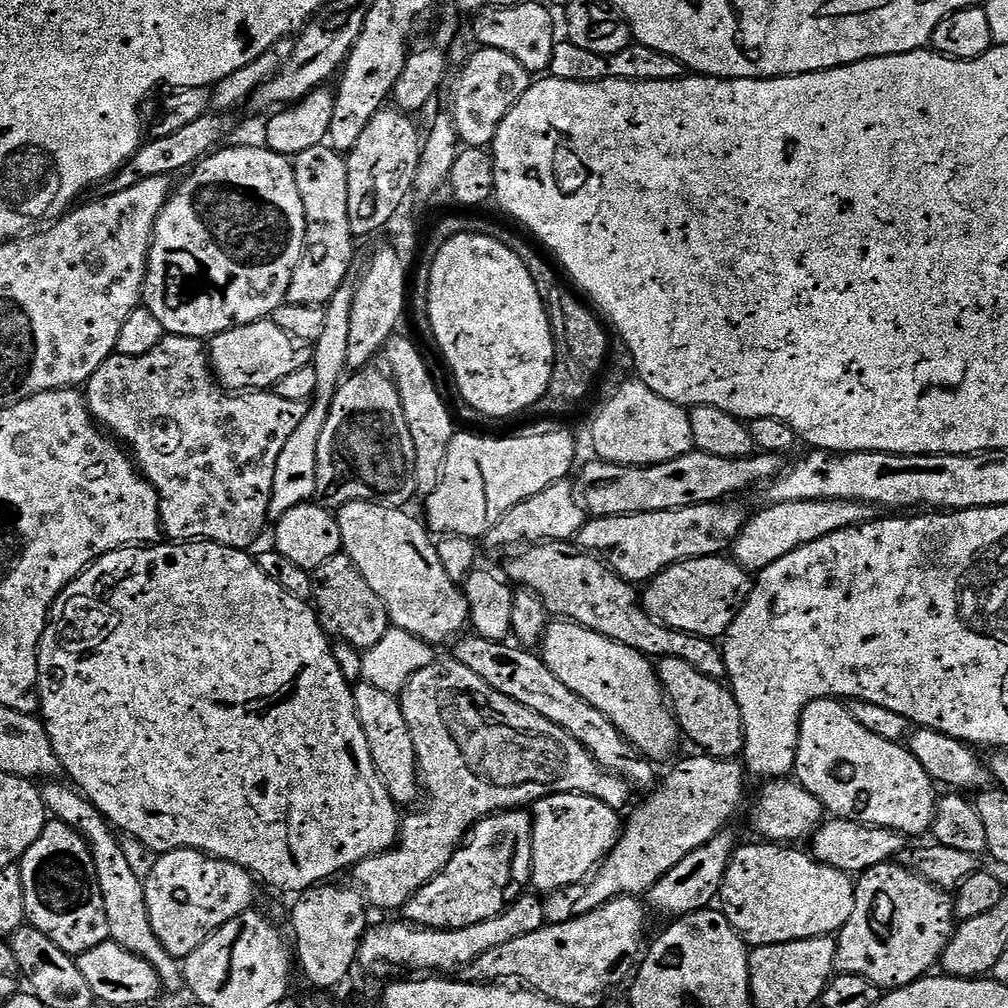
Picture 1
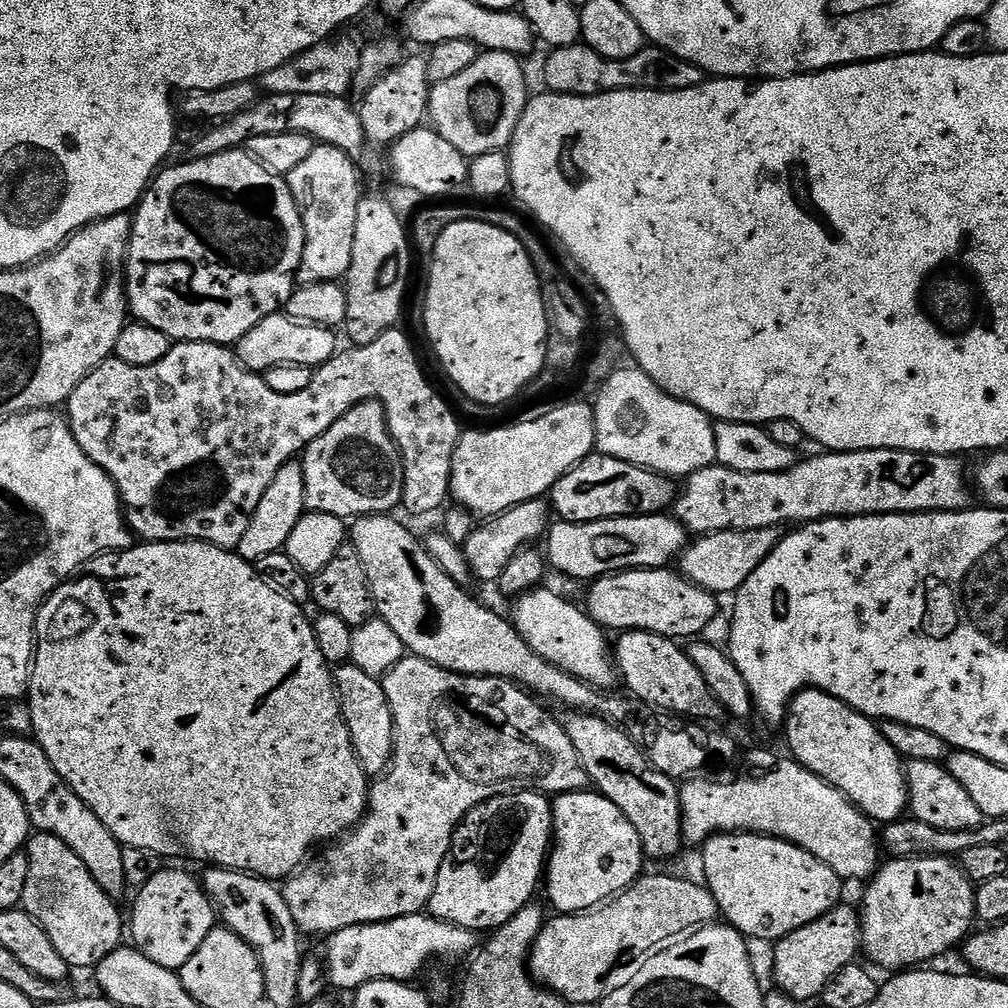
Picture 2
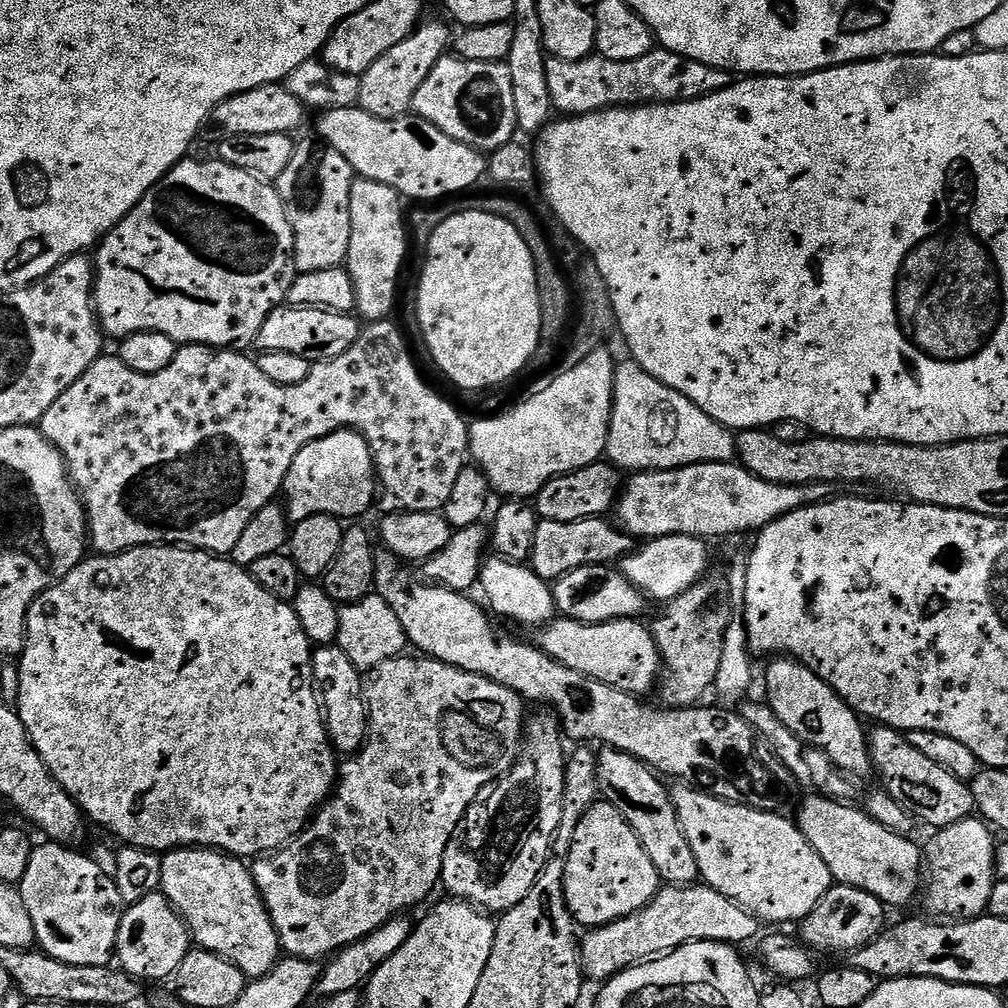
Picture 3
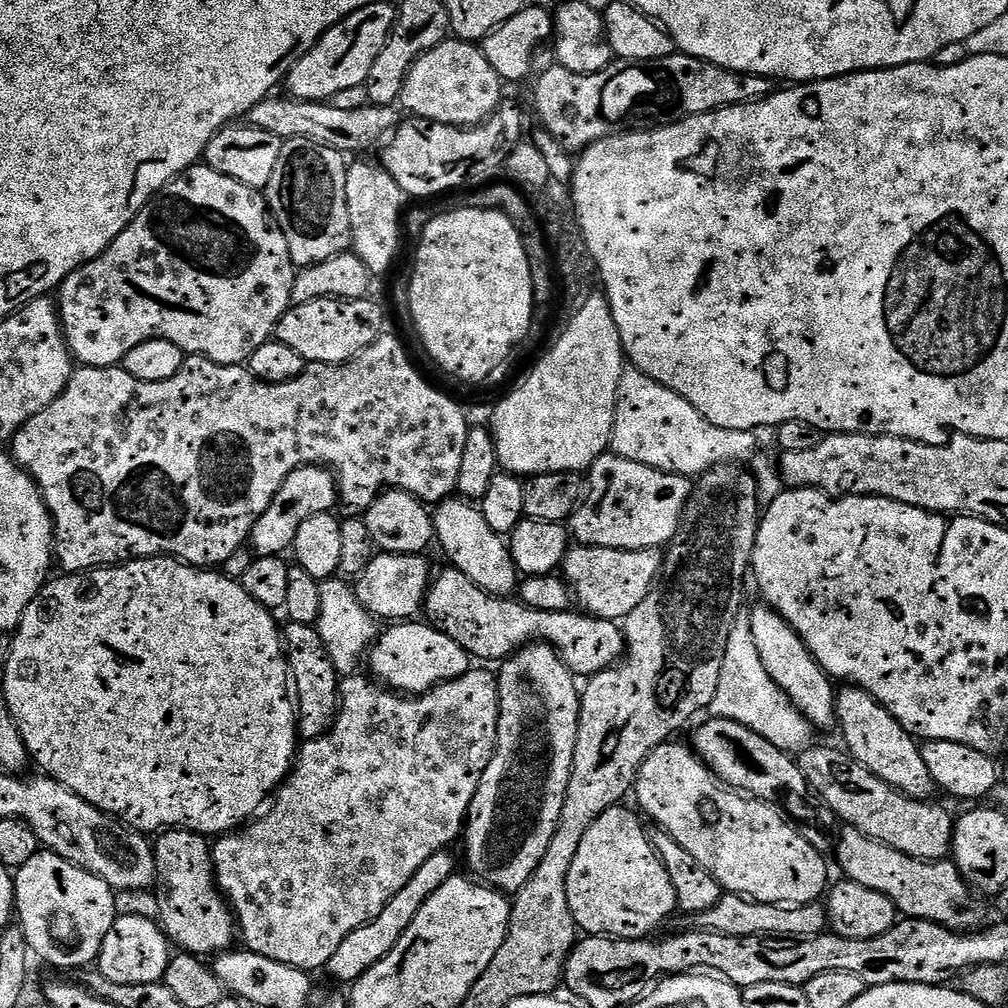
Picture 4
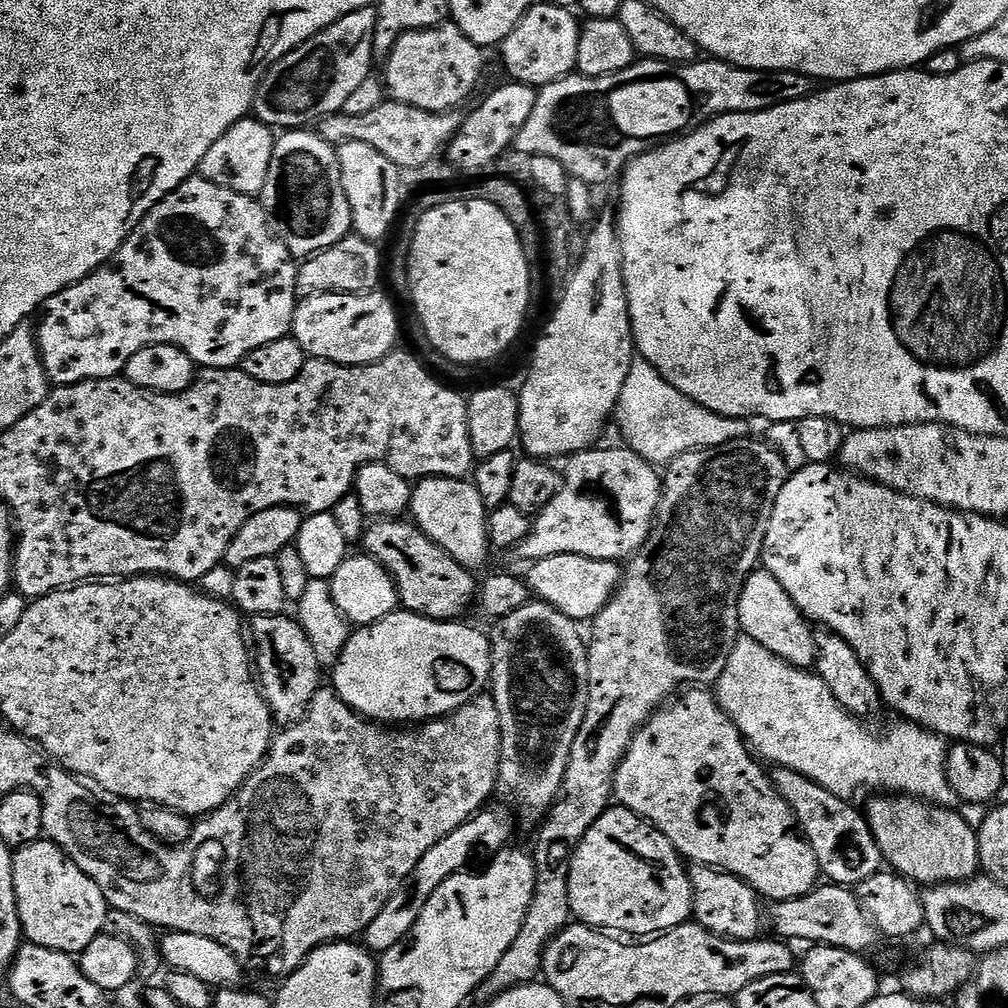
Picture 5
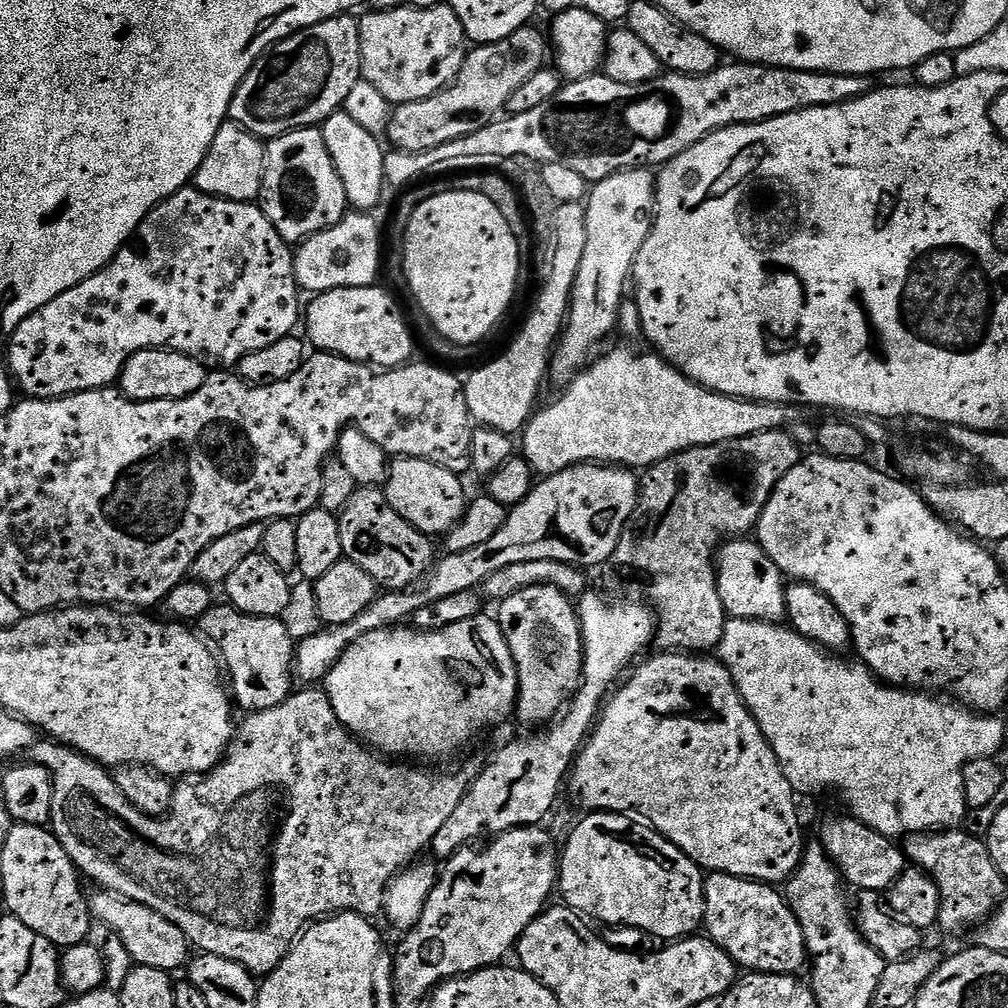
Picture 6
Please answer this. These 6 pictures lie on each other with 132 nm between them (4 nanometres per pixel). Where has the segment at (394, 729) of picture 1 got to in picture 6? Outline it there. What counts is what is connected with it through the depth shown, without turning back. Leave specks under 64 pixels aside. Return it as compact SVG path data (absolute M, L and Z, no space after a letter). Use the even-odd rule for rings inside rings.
M213 606L198 621L198 628L218 649L219 659L230 681L230 695L233 701L239 707L241 704L245 708L243 711L248 714L282 706L282 702L286 702L286 698L294 691L292 680L294 681L297 645L289 631L280 618L247 616L237 608L223 607Z

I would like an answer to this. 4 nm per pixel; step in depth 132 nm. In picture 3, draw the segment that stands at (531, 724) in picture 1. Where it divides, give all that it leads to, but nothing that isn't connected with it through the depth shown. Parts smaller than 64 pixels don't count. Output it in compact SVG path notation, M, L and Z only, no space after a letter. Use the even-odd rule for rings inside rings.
M403 654L396 657L390 657L388 660L382 661L379 665L373 668L367 673L365 682L364 682L364 700L368 703L368 738L364 741L364 745L360 747L360 751L355 753L351 758L345 759L348 760L339 765L338 768L338 779L334 787L334 791L323 804L320 805L316 810L316 815L309 820L308 825L301 830L298 835L294 837L293 840L288 841L287 844L282 848L276 849L274 852L267 853L255 861L251 865L252 877L254 882L258 886L260 891L260 896L264 900L264 905L266 910L270 914L270 918L274 922L274 926L278 930L278 938L280 939L280 947L285 953L289 956L301 956L307 960L319 961L320 956L323 958L331 957L333 954L340 951L342 948L347 948L349 944L357 944L359 940L364 940L367 936L370 935L374 930L378 930L384 923L388 920L395 920L401 914L407 913L404 912L407 908L412 908L415 904L420 904L428 895L431 894L435 888L438 888L440 884L440 875L442 874L442 858L444 857L444 851L446 846L452 840L452 835L456 833L456 827L462 822L462 818L468 812L468 807L471 804L477 803L481 799L482 791L480 788L487 789L489 786L496 783L500 777L505 776L506 773L510 771L513 766L514 758L519 757L522 751L522 741L524 739L524 725L526 723L526 715L524 716L524 707L526 707L525 701L520 695L514 690L510 690L506 686L502 686L498 682L493 680L487 680L485 676L479 676L473 672L467 672L461 668L455 668L449 664L443 664L440 660L434 660L431 658L421 658L416 654Z

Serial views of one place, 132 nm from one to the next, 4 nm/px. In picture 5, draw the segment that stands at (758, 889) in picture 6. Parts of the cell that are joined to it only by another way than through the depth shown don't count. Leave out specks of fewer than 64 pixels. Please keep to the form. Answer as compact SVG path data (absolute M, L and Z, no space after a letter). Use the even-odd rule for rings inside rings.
M692 864L688 868L688 877L692 883L692 914L695 923L727 940L754 940L766 928L766 916L760 913L761 897L745 880L711 868L705 864Z

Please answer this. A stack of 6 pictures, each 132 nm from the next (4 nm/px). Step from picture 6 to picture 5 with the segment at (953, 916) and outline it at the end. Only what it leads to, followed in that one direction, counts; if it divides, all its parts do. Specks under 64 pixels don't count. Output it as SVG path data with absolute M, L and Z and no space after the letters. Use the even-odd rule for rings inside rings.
M876 794L866 807L868 825L872 828L874 842L878 842L878 850L884 855L884 864L891 871L911 880L917 886L933 884L957 884L959 880L970 880L981 871L978 854L978 832L968 825L964 816L959 816L952 806L930 804L926 800L917 800L914 796L899 794Z

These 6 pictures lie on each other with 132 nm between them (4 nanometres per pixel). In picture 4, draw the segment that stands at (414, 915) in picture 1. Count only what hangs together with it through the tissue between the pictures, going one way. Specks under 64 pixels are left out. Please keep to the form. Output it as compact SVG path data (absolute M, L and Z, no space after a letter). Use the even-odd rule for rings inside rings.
M527 644L525 648L517 650L515 659L524 660L524 668L504 668L498 672L500 717L496 752L478 782L478 790L470 802L462 833L464 856L468 859L467 871L477 881L505 894L515 894L522 886L526 886L526 882L530 882L534 870L538 870L538 862L542 862L550 846L550 838L554 838L554 830L558 830L566 802L566 790L570 786L582 695L577 677L572 675L551 644Z

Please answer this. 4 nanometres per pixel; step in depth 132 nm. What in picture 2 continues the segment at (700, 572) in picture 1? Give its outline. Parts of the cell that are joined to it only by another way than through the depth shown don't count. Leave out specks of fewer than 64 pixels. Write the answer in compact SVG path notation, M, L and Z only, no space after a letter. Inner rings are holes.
M635 568L632 572L614 572L610 576L602 576L599 580L593 580L587 585L588 604L586 611L589 618L595 624L600 625L605 630L613 633L622 632L653 632L659 636L669 638L696 638L708 628L708 623L716 616L717 597L713 593L707 592L704 588L699 588L694 582L690 582L679 571L667 568Z

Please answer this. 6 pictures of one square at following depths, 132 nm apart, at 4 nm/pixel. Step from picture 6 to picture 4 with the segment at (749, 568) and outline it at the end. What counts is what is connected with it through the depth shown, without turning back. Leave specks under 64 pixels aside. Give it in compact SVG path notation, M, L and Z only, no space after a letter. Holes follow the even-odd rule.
M760 602L757 608L753 607L751 609L751 614L751 629L754 630L754 646L758 646L758 658L762 658L762 666L766 666L766 674L770 674L770 678L774 678L774 682L778 682L778 686L794 702L794 706L800 709L817 729L828 728L831 725L833 727L837 723L837 689L834 687L833 681L822 670L820 663L810 654L806 642L802 642L802 638L789 626L786 618L782 618L780 613L767 603Z

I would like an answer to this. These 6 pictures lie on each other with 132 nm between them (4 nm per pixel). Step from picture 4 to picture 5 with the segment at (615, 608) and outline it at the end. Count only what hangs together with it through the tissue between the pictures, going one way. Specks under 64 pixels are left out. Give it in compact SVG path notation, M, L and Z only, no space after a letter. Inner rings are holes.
M554 554L535 561L529 568L532 568L526 575L529 593L577 622L596 619L616 592L622 575L621 565L617 561L582 558L582 554Z

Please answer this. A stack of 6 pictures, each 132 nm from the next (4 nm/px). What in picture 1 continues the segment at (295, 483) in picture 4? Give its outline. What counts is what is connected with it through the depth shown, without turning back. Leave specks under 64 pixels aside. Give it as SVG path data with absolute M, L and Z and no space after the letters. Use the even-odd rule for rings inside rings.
M360 370L349 375L341 383L336 392L334 402L330 406L330 414L326 418L326 426L322 430L322 439L318 441L318 486L315 499L329 510L339 510L343 504L371 500L373 504L386 504L390 508L404 508L416 496L416 483L414 482L414 438L410 438L410 426L406 426L406 410L402 410L400 391L396 389L395 379L387 371L372 372L373 370Z

